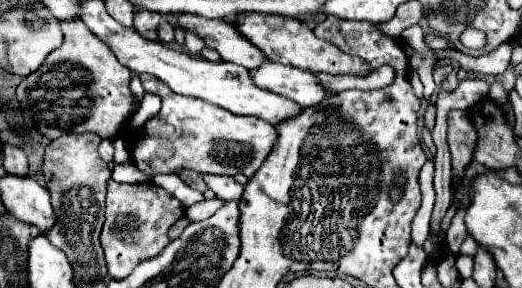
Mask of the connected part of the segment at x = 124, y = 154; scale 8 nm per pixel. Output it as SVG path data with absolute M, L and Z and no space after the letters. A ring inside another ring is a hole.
M117 138L113 142L113 146L115 146L115 164L131 164L133 162L131 160L131 148L129 148L129 144L125 140Z

